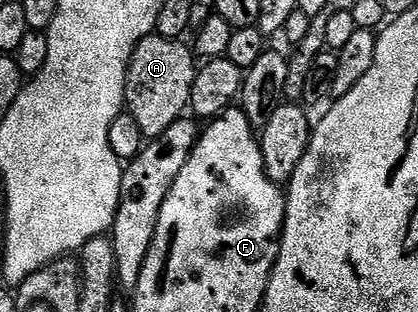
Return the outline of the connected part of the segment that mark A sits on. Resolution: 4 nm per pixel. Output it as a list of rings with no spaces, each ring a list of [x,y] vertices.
[[[145,35],[142,40],[137,41],[136,50],[128,58],[128,74],[122,101],[126,111],[138,122],[138,127],[142,127],[145,139],[160,137],[162,131],[170,127],[170,123],[181,120],[189,112],[198,58],[184,44],[183,40]]]

